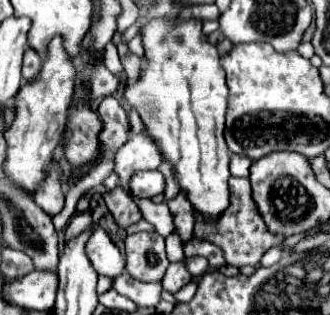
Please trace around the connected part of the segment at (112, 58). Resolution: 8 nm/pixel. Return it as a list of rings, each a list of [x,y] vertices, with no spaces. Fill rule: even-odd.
[[[111,39],[110,42],[108,42],[108,46],[106,46],[106,66],[108,66],[108,70],[112,70],[112,72],[116,72],[116,74],[120,76],[122,86],[124,86],[126,76],[124,76],[124,72],[122,72],[124,68],[122,68],[122,62],[120,62],[120,58],[118,58],[118,52],[116,52],[113,39]]]

